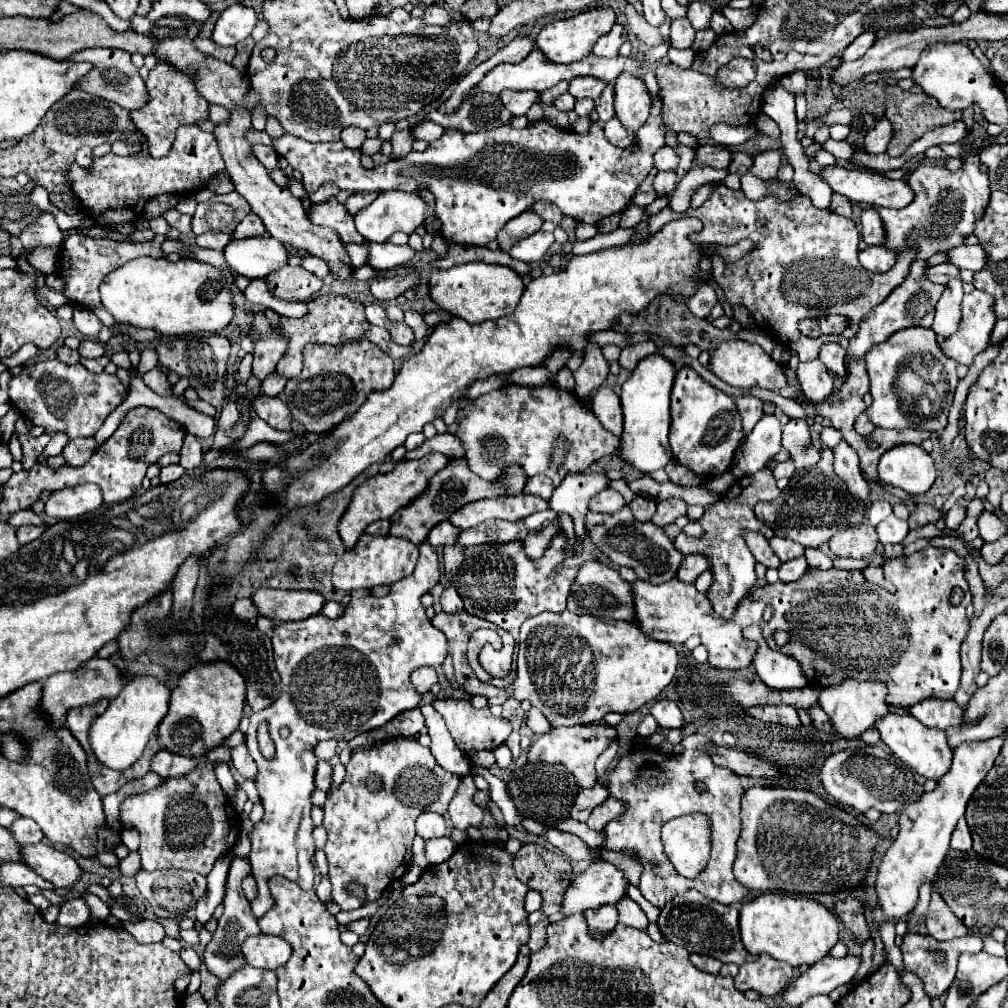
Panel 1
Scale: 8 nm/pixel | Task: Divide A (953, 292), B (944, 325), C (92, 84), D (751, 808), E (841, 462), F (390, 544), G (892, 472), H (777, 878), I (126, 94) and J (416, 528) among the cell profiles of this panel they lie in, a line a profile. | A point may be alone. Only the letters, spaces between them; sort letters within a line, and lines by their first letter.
A B
C I
D H
E
F
G
J

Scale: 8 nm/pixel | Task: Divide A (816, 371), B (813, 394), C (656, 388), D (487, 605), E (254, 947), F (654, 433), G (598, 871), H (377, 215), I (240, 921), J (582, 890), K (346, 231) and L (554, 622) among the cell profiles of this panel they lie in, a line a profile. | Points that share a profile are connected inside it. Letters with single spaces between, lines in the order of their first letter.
A B
C F
D
E
G J
H
I
K
L

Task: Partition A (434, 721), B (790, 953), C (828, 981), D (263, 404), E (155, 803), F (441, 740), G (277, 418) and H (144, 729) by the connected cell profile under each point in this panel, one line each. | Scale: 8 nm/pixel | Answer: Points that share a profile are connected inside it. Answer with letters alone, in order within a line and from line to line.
A F
B
C
D G
E
H

